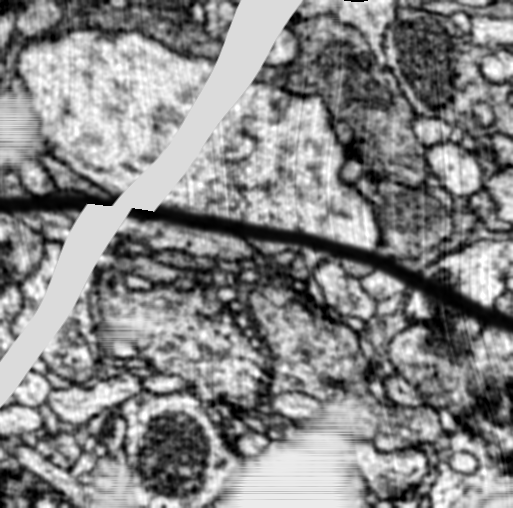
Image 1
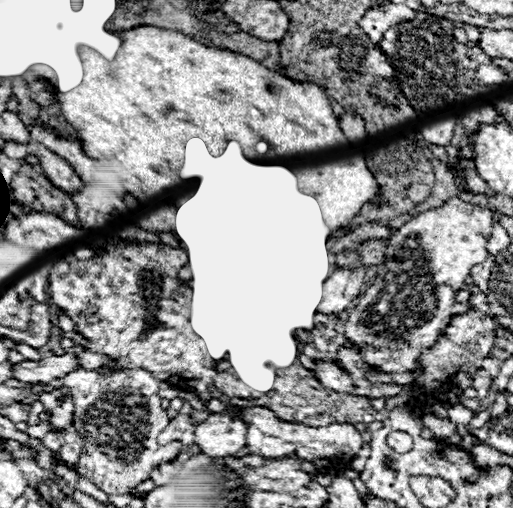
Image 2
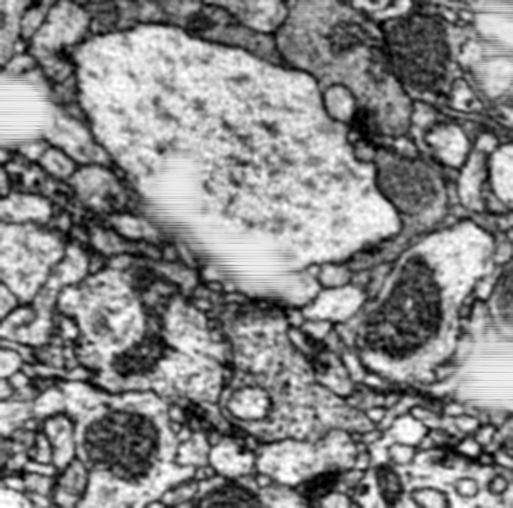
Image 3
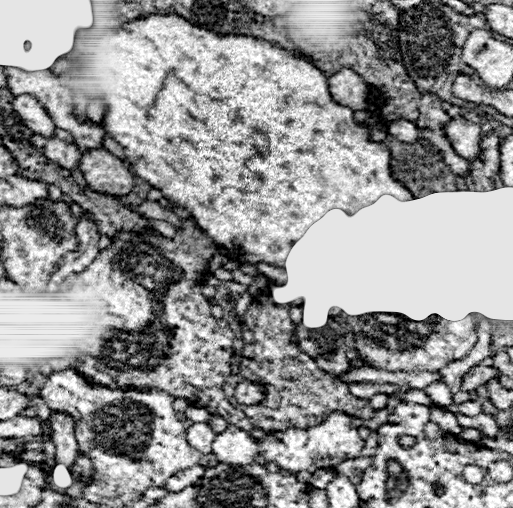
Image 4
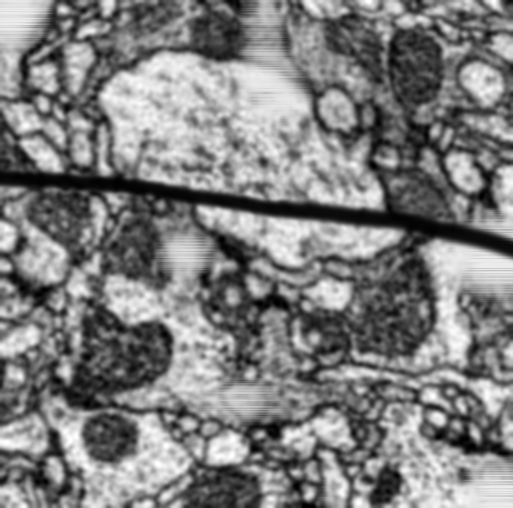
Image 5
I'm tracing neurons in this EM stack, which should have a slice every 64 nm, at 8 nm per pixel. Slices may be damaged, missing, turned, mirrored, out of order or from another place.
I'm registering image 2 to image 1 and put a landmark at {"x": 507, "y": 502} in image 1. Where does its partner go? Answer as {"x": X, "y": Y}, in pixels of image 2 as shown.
{"x": 436, "y": 484}

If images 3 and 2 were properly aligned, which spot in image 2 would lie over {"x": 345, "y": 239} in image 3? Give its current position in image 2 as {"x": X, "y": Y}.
{"x": 335, "y": 220}

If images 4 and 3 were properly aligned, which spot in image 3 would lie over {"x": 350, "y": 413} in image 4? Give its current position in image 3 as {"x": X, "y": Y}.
{"x": 345, "y": 426}

